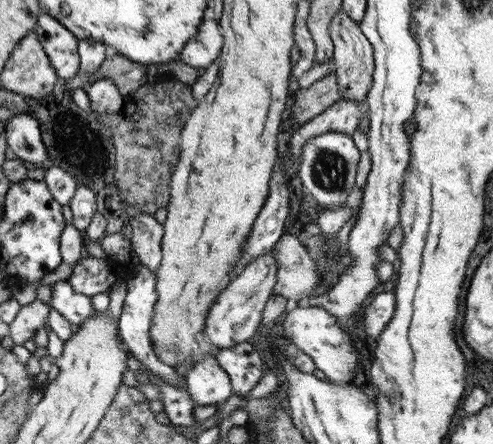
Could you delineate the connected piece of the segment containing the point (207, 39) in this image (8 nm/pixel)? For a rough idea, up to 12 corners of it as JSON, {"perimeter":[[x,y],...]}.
{"perimeter":[[202,19],[179,52],[183,64],[205,70],[223,40],[215,19]]}

